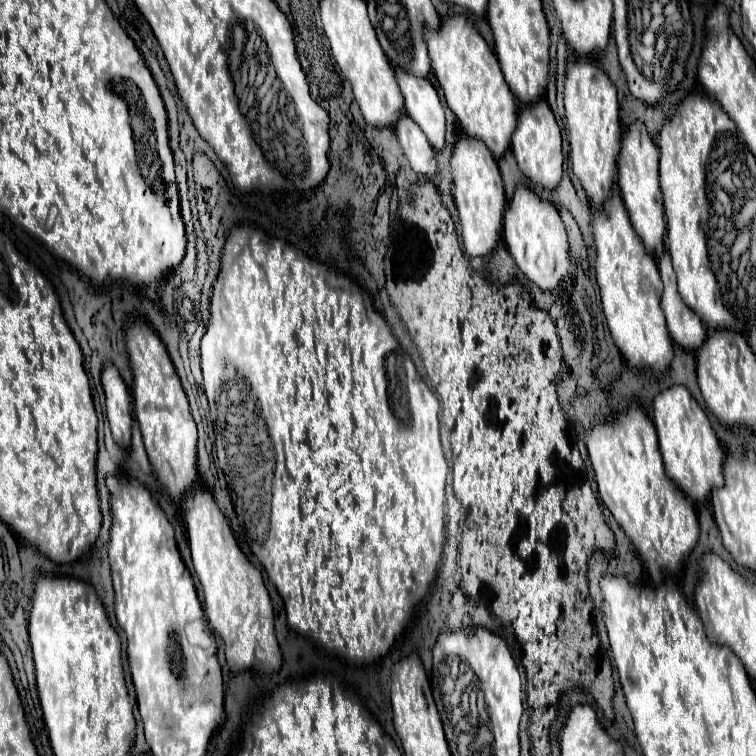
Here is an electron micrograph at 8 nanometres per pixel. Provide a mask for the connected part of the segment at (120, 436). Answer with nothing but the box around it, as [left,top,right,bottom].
[101,364,133,450]

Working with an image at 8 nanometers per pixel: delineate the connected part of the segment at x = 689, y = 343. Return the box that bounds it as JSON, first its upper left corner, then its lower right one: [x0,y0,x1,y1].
[657,252,705,350]

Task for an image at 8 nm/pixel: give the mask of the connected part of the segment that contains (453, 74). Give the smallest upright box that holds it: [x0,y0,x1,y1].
[425,16,517,160]

